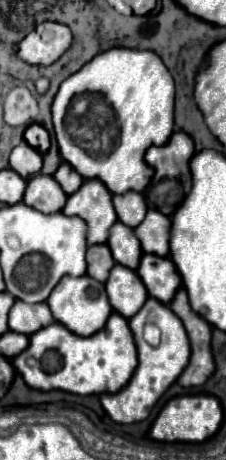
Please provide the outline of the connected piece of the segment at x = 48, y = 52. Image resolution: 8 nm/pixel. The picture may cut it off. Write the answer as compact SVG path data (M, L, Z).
M42 22L20 42L16 42L16 54L36 66L54 64L72 44L72 32L62 22Z

